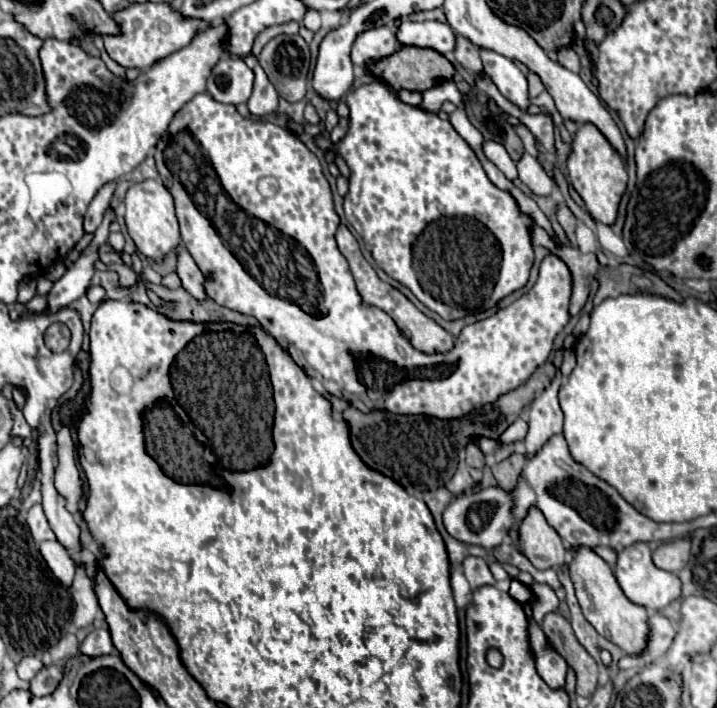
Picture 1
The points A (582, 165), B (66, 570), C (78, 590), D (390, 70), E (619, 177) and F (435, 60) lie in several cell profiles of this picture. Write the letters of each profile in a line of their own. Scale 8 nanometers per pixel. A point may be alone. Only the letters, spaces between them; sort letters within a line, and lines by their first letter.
A E
B
C
D F

